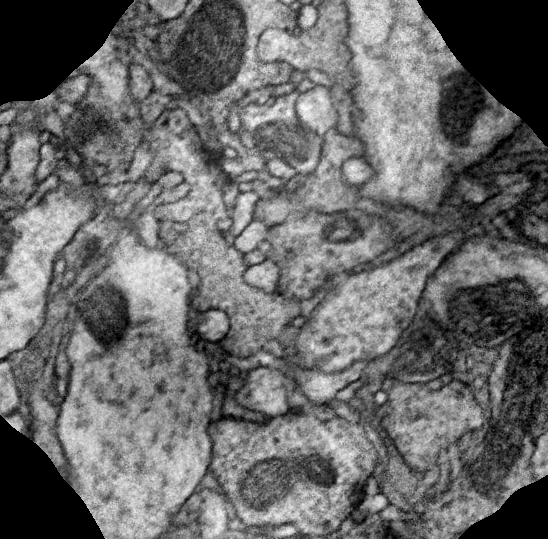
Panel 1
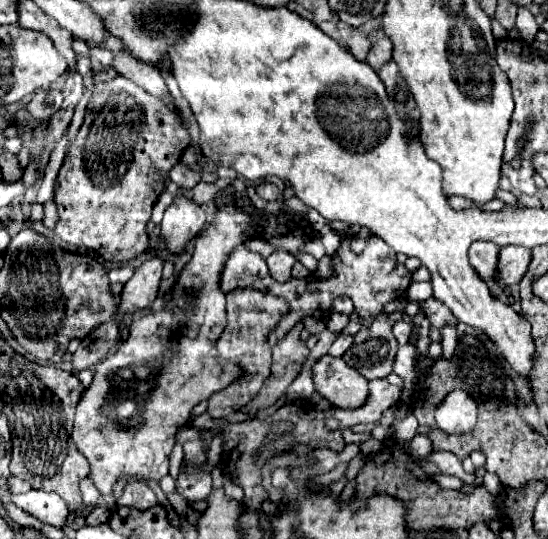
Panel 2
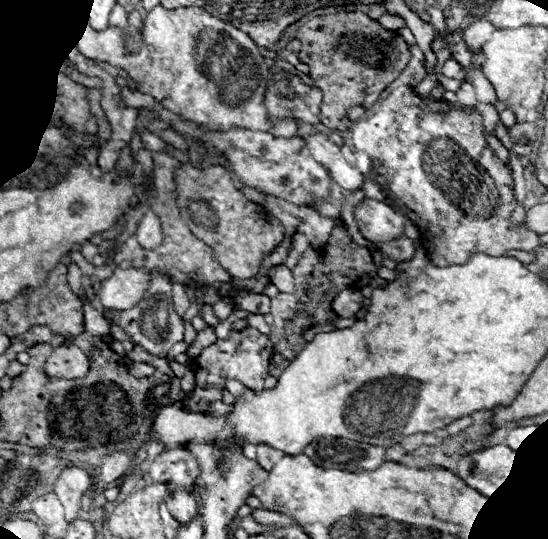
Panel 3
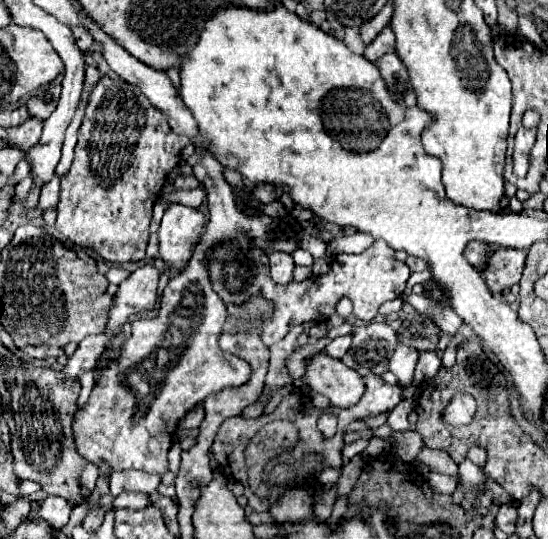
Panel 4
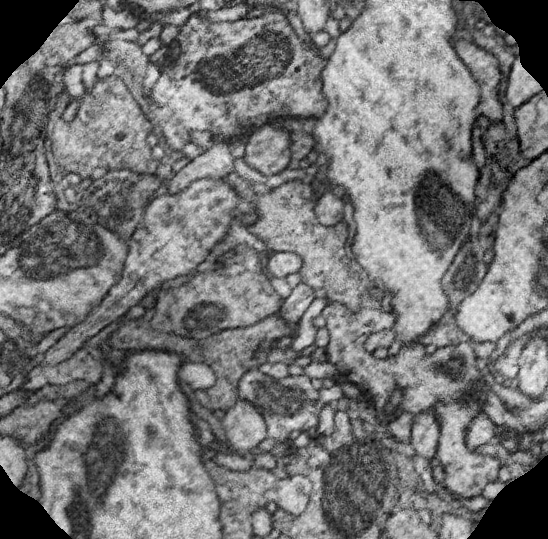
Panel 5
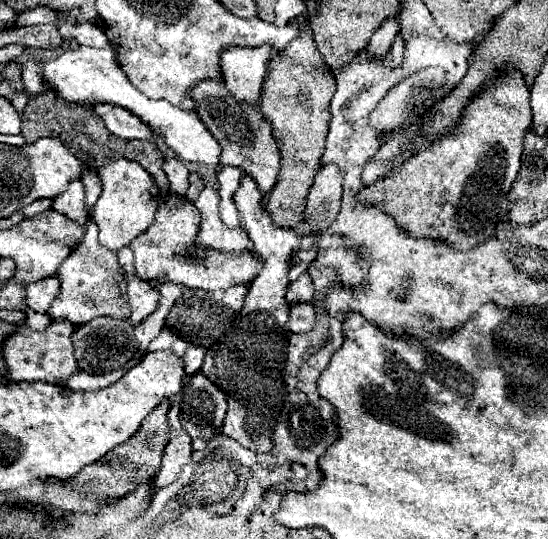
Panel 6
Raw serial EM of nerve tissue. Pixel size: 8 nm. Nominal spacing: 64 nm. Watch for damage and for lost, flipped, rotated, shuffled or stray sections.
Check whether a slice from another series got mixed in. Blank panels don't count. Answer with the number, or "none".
6

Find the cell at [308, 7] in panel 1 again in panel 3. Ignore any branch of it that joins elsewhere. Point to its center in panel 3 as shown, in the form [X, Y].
[41, 333]

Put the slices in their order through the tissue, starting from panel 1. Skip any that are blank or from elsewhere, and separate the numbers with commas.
1, 5, 3, 2, 4

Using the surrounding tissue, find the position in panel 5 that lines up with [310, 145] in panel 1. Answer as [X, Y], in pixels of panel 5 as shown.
[248, 396]

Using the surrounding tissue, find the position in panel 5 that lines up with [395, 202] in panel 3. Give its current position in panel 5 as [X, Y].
[249, 133]

